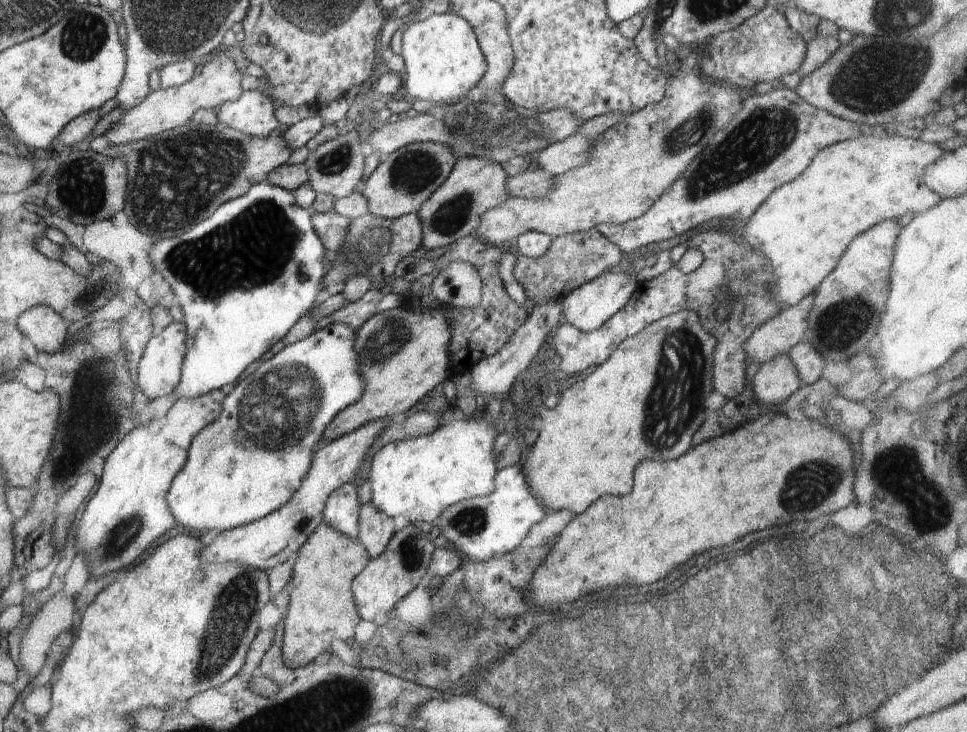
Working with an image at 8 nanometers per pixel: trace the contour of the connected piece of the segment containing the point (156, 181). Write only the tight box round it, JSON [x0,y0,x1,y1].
[90,122,294,239]

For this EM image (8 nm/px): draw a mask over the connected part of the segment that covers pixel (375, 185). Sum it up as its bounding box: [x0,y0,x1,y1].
[363,141,457,219]

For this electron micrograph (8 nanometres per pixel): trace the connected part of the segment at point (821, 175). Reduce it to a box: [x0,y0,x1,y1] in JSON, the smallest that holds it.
[742,134,945,306]

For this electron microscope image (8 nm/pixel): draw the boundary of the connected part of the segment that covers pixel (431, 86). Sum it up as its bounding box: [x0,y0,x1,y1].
[402,12,487,102]

